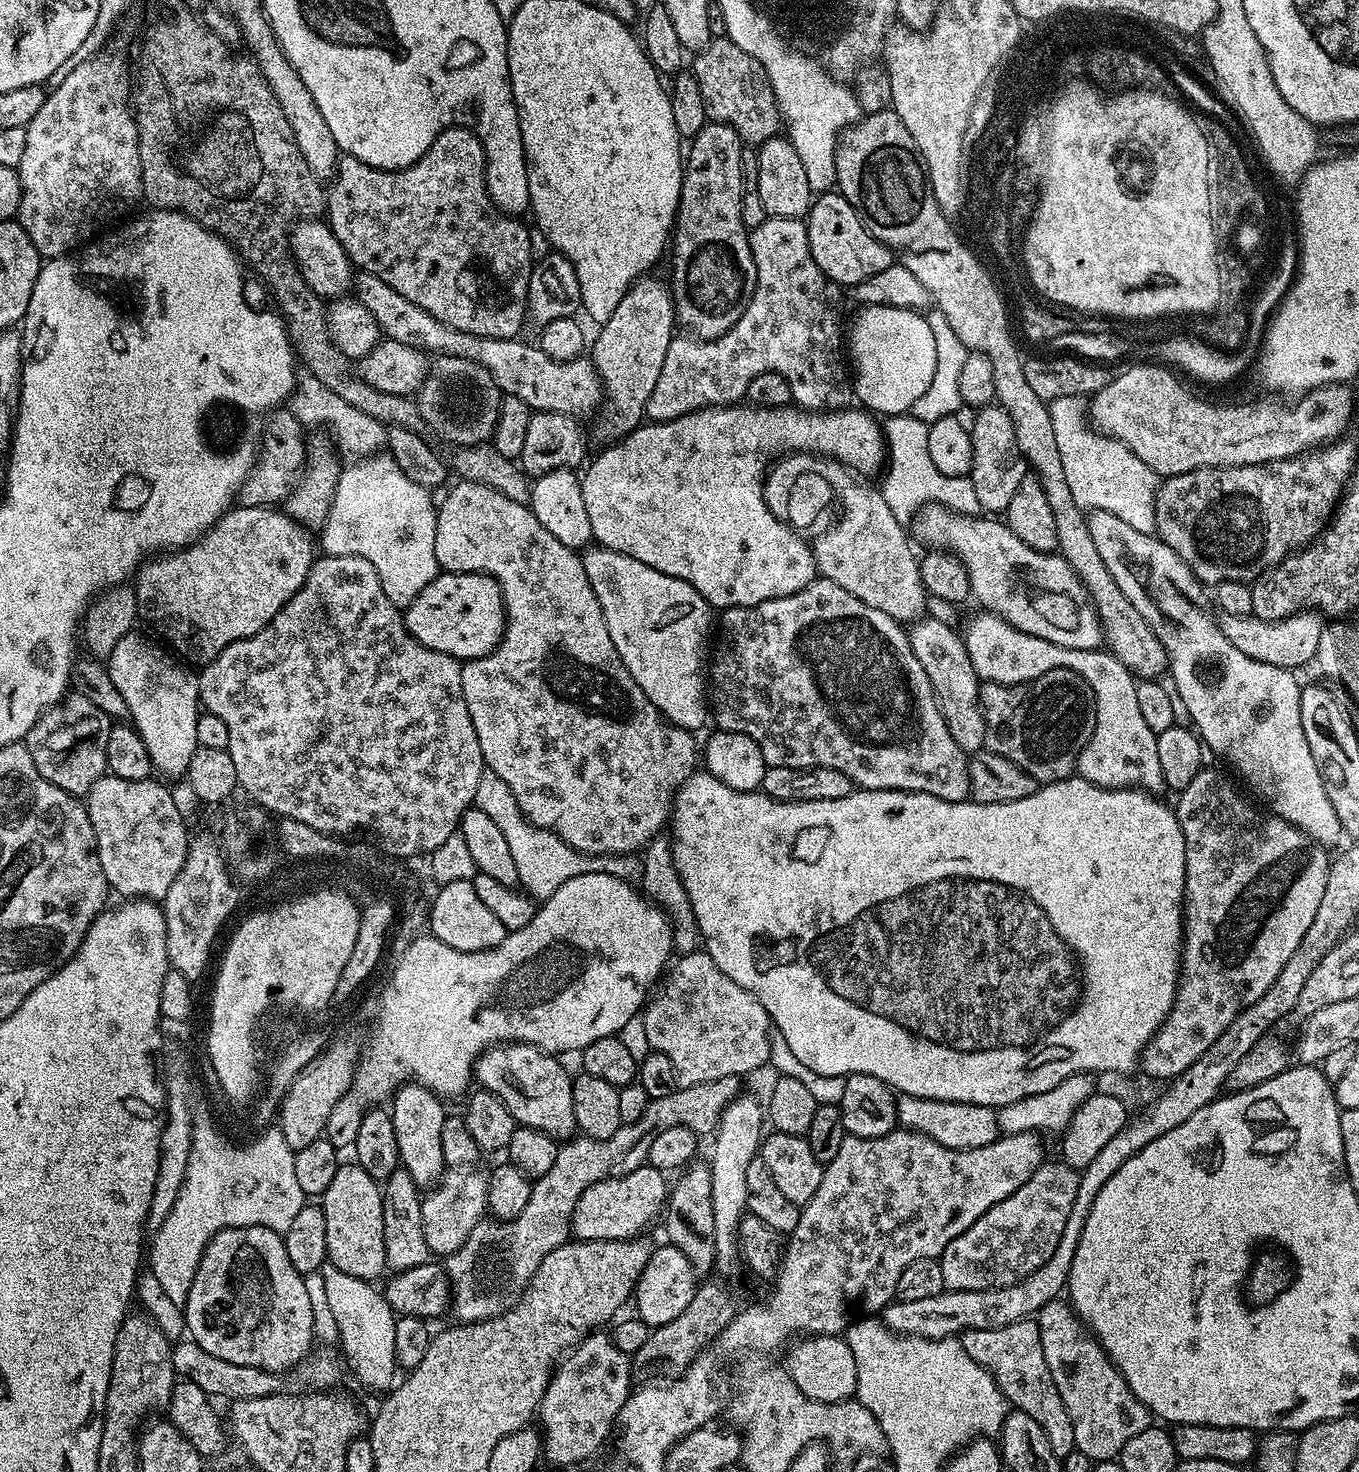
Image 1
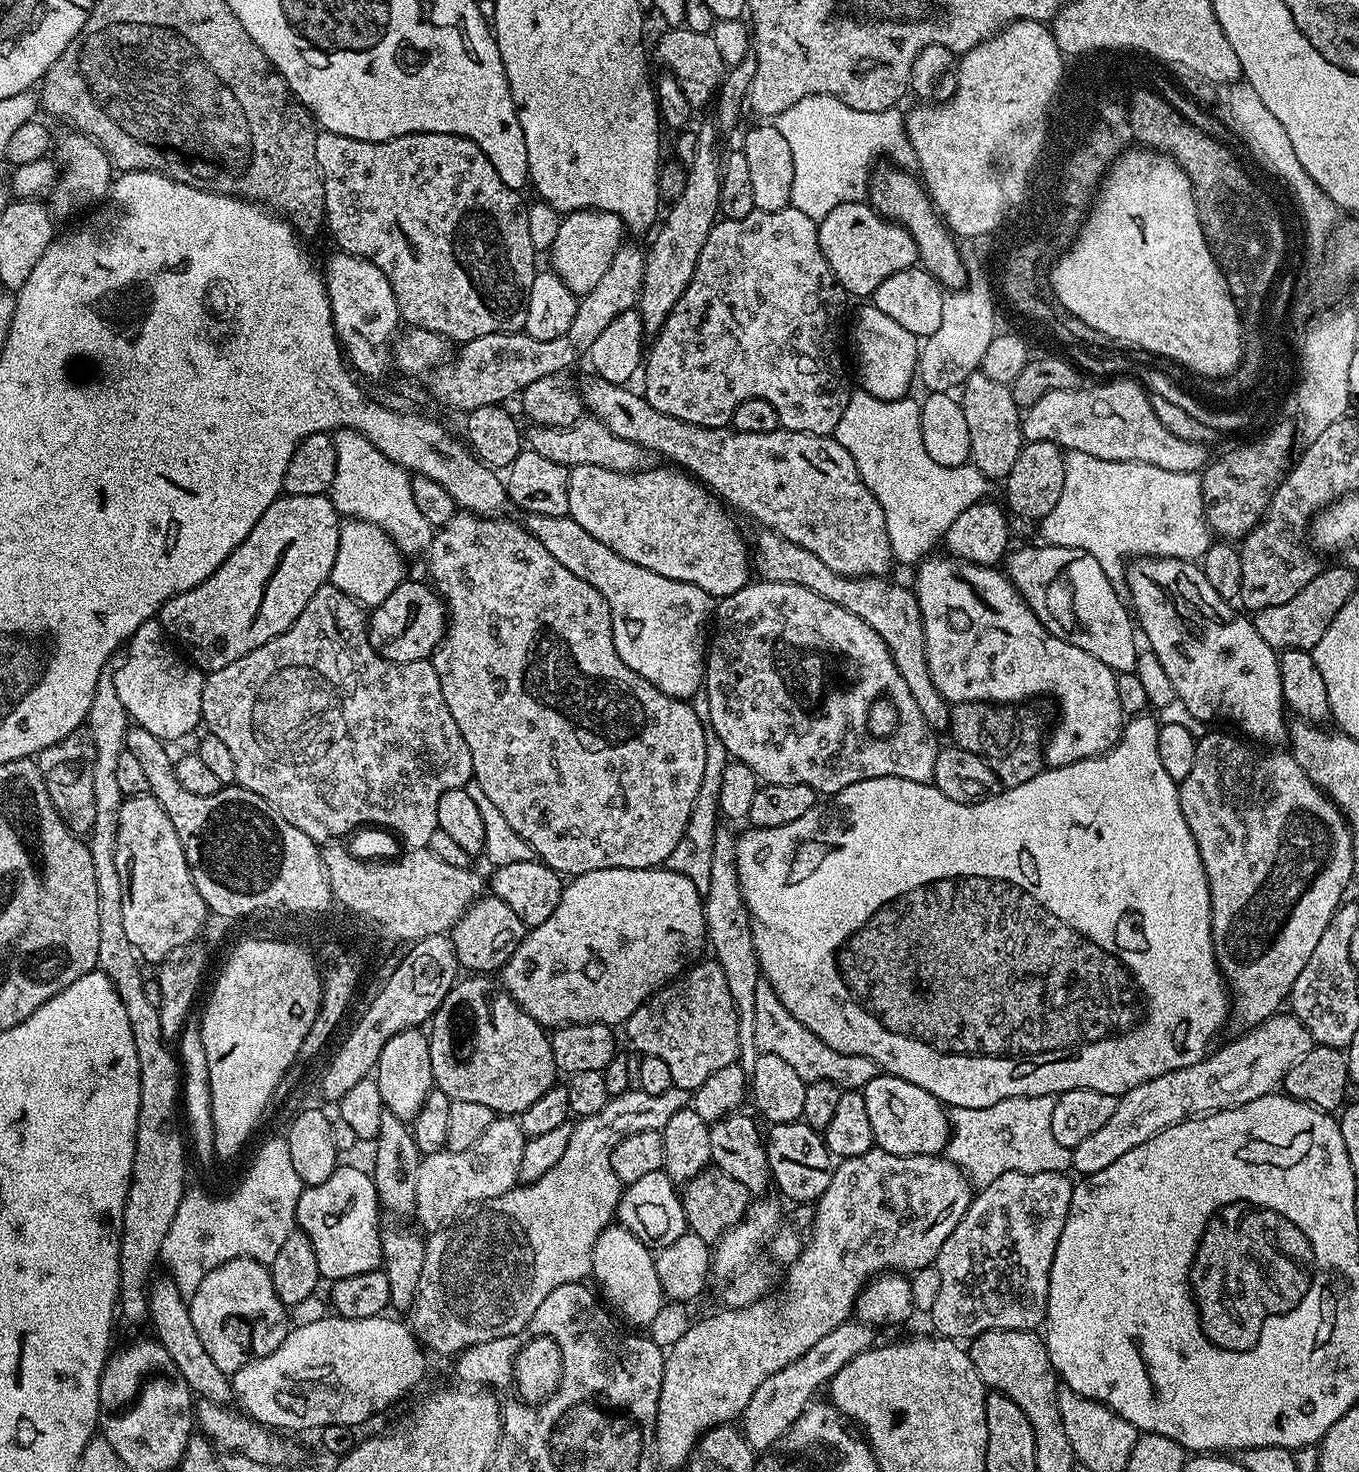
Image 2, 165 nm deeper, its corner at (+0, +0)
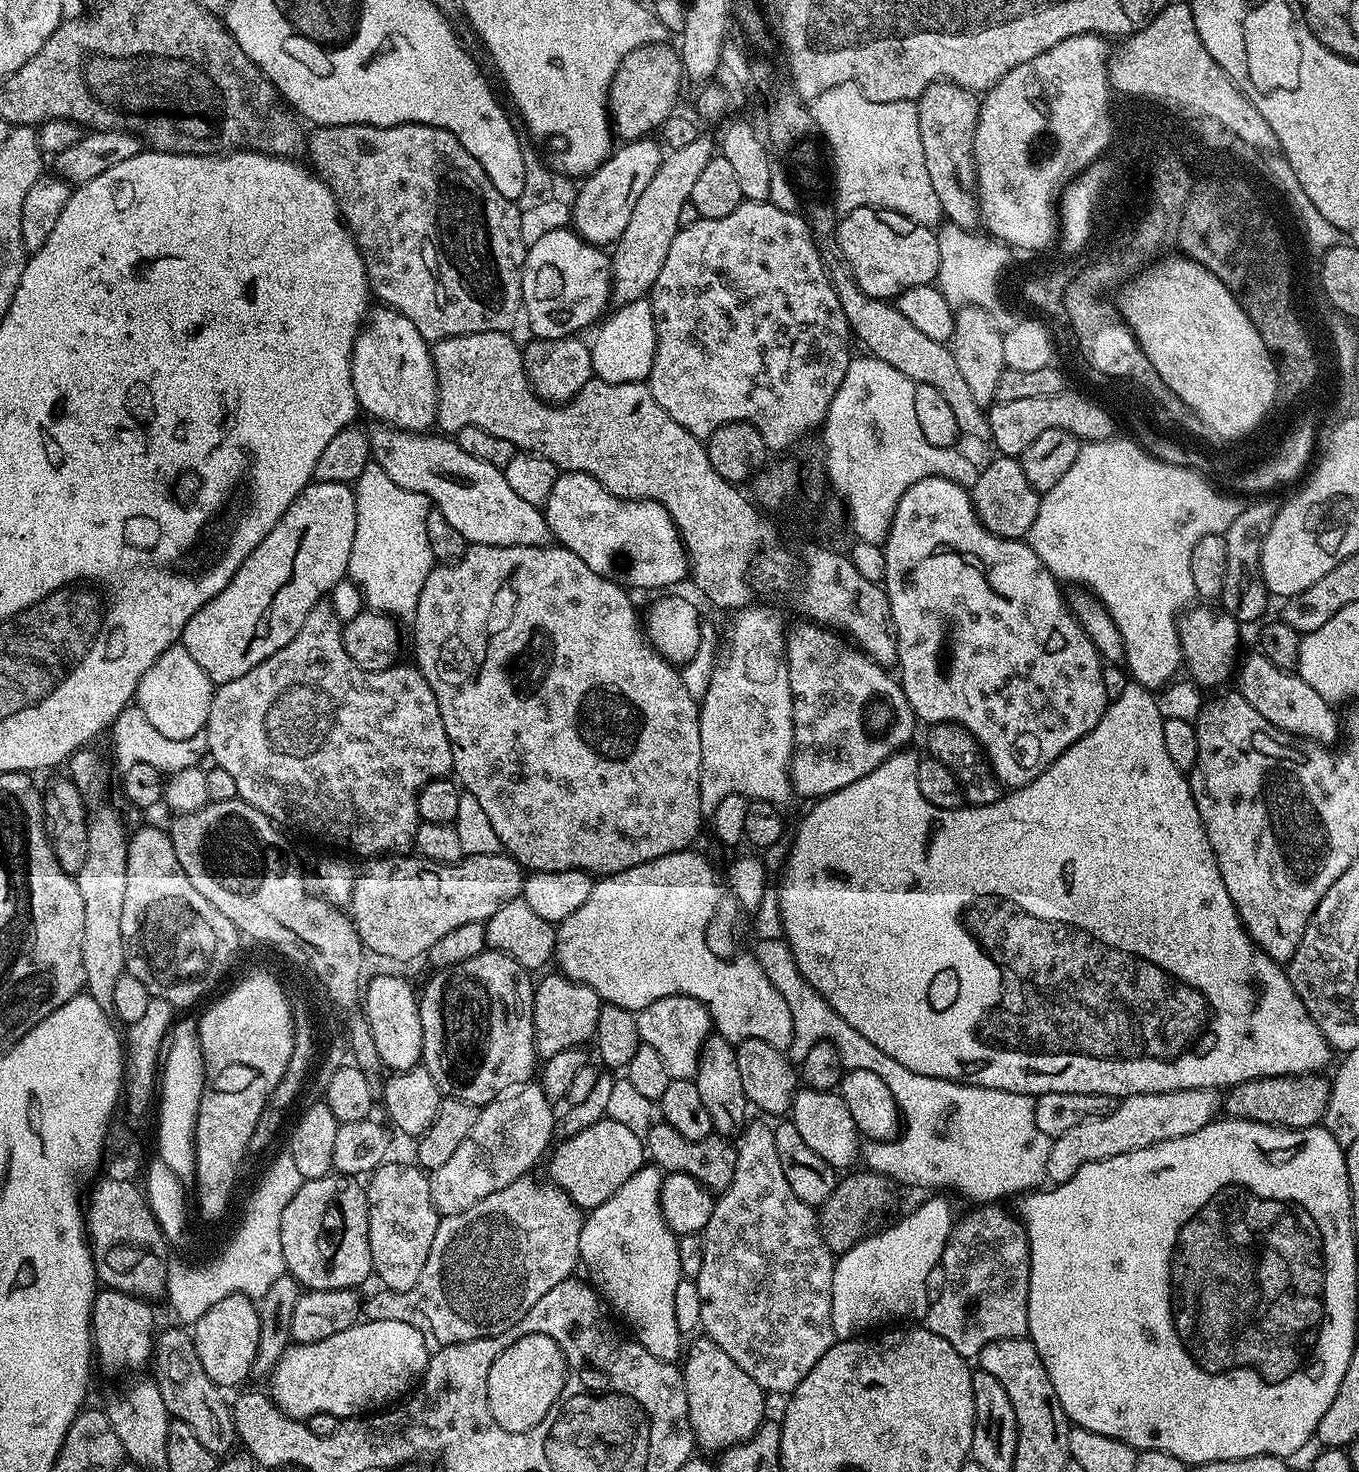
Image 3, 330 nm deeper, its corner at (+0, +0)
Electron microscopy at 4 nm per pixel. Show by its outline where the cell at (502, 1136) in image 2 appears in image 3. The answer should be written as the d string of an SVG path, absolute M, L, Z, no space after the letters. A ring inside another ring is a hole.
M538 1082L510 1086L483 1105L478 1122L474 1122L470 1134L466 1134L462 1146L428 1176L430 1198L441 1217L462 1214L462 1210L470 1210L474 1202L482 1202L486 1194L494 1194L494 1190L502 1190L502 1186L510 1186L510 1182L529 1175L540 1155L542 1160L553 1143L557 1113L552 1112L552 1108L553 1101Z

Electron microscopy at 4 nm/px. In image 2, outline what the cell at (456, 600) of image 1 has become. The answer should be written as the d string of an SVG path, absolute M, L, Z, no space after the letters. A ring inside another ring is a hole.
M405 578L394 594L371 609L368 616L370 646L382 658L399 664L429 659L447 630L448 609L440 593L431 583L419 584L412 578Z

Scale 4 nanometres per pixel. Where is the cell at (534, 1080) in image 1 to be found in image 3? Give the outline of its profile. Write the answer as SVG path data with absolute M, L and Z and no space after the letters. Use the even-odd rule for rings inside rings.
M485 950L474 958L466 958L436 970L424 992L422 988L418 996L424 1051L422 1066L430 1078L434 1078L445 1097L483 1106L502 1090L533 1079L538 1068L538 1057L534 1046L532 1017L534 980L528 976L531 976L529 969L514 958L495 950Z

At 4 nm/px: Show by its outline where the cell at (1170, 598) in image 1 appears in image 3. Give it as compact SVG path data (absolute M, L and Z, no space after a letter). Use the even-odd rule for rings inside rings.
M1212 606L1196 607L1189 607L1178 621L1180 649L1184 655L1182 664L1186 672L1188 668L1189 674L1187 673L1187 675L1196 684L1208 689L1214 687L1215 684L1224 684L1227 680L1229 683L1230 677L1237 667L1238 657L1241 655L1240 631L1242 628L1235 618L1223 610L1215 612Z

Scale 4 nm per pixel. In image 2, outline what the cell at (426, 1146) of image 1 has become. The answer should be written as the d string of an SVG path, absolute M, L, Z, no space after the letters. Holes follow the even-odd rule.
M407 1028L405 1032L394 1034L394 1038L390 1038L386 1046L382 1046L374 1078L378 1082L378 1094L382 1094L386 1111L399 1120L411 1122L418 1110L422 1110L426 1094L430 1094L434 1087L427 1035L420 1028Z

